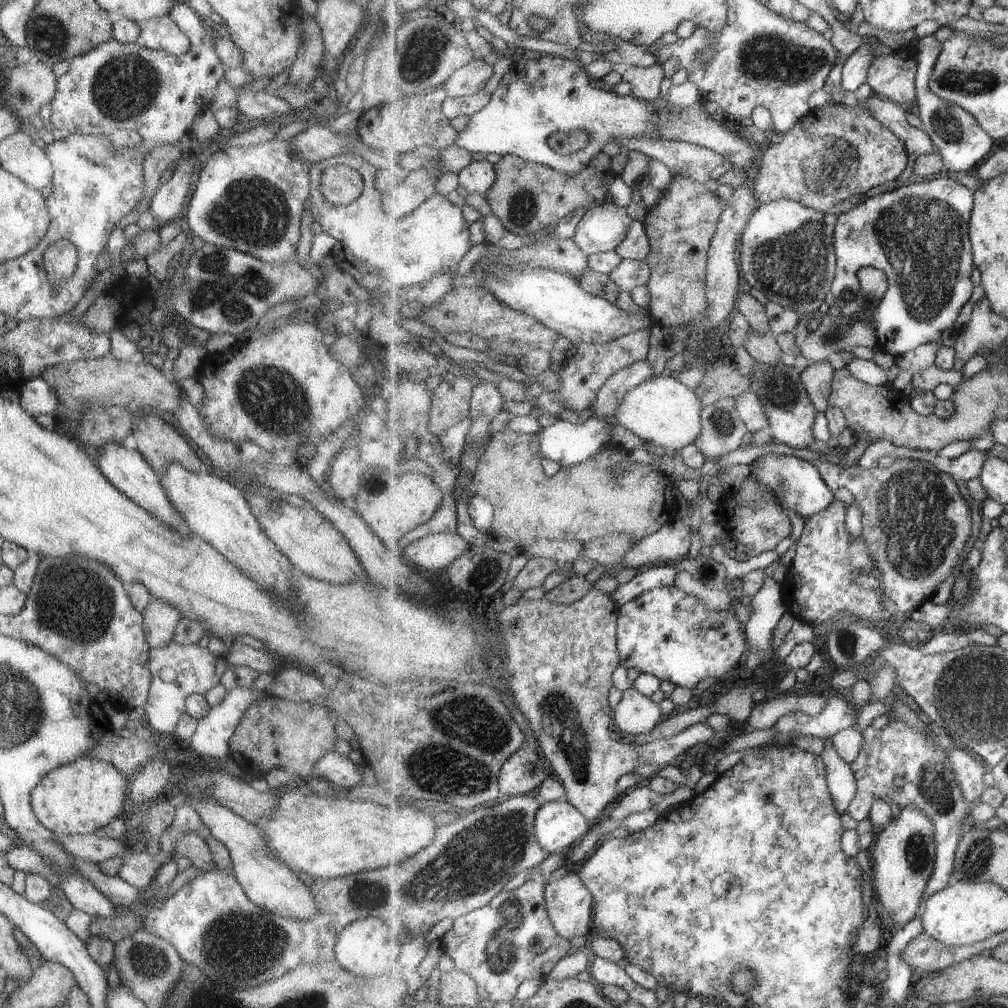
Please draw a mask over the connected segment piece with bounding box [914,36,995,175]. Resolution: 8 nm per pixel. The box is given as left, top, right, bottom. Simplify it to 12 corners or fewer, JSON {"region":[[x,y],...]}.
{"region":[[918,39],[916,101],[949,175],[981,165],[995,140],[929,90],[942,43]]}

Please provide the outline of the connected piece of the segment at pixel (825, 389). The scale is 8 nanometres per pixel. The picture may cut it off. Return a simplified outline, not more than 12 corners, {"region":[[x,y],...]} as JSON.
{"region":[[831,362],[813,363],[801,374],[817,412],[829,407],[834,370]]}

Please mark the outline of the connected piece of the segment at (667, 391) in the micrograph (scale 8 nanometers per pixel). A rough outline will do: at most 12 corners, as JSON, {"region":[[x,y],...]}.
{"region":[[666,373],[627,390],[615,419],[653,446],[701,435],[696,390]]}

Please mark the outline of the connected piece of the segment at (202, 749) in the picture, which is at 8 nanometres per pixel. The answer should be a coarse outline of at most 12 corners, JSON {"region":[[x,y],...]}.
{"region":[[241,687],[197,720],[188,739],[200,758],[225,760],[245,708],[266,694]]}

